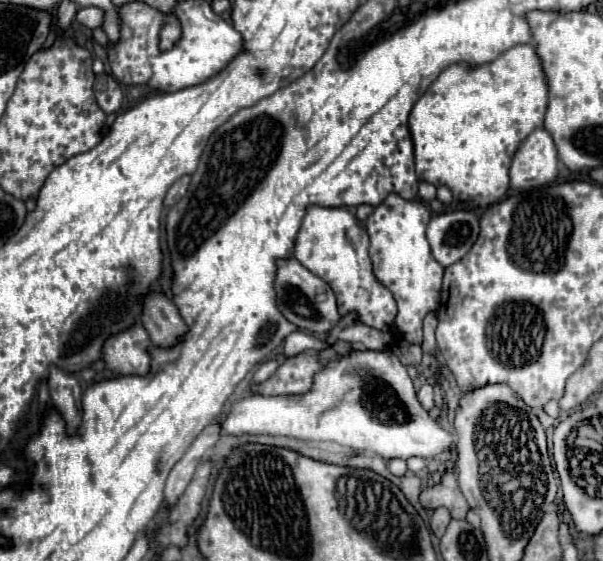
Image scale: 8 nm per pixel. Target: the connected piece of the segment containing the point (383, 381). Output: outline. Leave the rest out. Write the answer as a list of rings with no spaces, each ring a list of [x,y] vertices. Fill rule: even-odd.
[[[357,350],[347,358],[337,358],[325,366],[315,376],[313,388],[303,396],[261,396],[251,394],[229,404],[227,414],[221,422],[221,434],[243,436],[243,434],[273,434],[273,436],[291,436],[301,440],[329,440],[337,442],[349,450],[375,452],[383,458],[411,458],[419,456],[423,460],[433,460],[439,464],[449,462],[457,454],[457,434],[445,430],[439,420],[433,420],[431,414],[419,404],[415,396],[413,382],[391,350]]]

